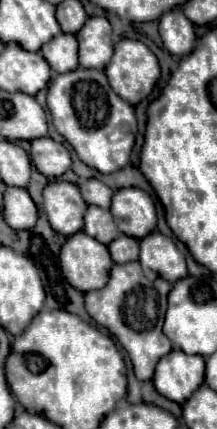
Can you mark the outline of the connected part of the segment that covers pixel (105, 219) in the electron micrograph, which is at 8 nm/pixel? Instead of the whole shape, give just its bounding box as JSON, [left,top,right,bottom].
[84,206,120,244]

